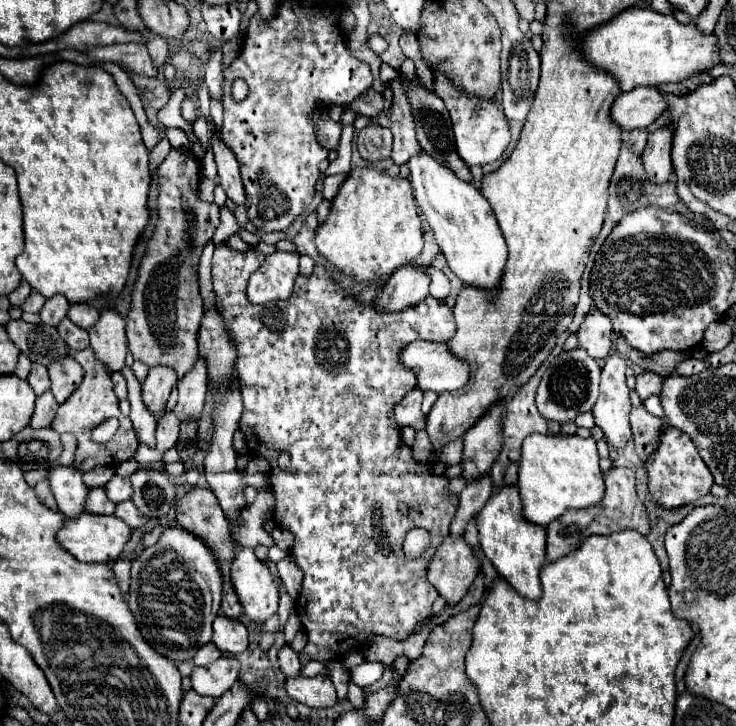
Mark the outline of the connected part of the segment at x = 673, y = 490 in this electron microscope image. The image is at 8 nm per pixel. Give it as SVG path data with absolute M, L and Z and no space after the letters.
M665 427L659 433L659 445L645 461L645 471L649 477L649 495L665 509L695 503L699 497L707 495L713 485L713 477L707 471L697 447L691 443L691 437L683 435L675 427Z

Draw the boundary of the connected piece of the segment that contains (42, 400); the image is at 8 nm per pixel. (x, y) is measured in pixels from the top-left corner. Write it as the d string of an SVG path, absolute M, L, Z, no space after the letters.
M45 391L41 397L37 397L35 413L33 413L29 425L31 427L49 427L55 417L55 411L57 411L57 401L51 391Z

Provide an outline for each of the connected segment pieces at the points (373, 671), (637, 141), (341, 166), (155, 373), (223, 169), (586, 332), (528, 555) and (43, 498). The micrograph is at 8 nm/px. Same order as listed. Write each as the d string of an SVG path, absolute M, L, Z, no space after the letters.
M363 661L359 667L353 667L353 669L349 671L349 675L351 675L351 679L353 679L359 687L369 687L369 685L373 685L375 681L381 679L383 667L377 667L377 665L371 663L371 661Z
M641 129L641 131L631 131L631 133L629 133L629 145L631 145L631 151L633 151L635 155L641 155L641 153L643 153L645 141L647 141L645 129Z
M353 125L343 127L337 159L329 163L325 175L347 175L351 171L351 139L353 139Z
M169 365L151 367L143 383L143 403L159 419L165 413L165 403L171 395L171 389L177 385L177 371Z
M213 127L211 151L215 155L221 187L225 189L229 199L233 199L237 205L243 205L245 189L243 189L243 183L241 183L241 175L239 175L239 163L235 159L235 153L231 153L231 149L227 149L227 143L219 135L217 127Z
M593 311L577 331L579 347L587 351L593 359L605 359L613 341L611 341L611 321L601 311Z
M503 485L493 491L483 511L477 515L479 545L497 573L523 597L541 597L539 569L545 565L545 527L535 525L523 517L523 501L517 485Z
M43 479L43 481L39 481L39 483L35 485L35 493L37 493L37 497L39 497L39 501L41 501L43 505L47 505L49 509L55 509L55 499L53 499L53 495L51 495L51 489L49 489L47 479Z

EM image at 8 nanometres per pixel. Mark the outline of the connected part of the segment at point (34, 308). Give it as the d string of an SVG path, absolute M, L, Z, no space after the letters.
M33 291L33 293L25 299L25 303L21 305L21 309L23 309L23 311L29 311L29 313L39 313L41 307L43 307L43 303L45 303L45 297L43 297L41 293Z

